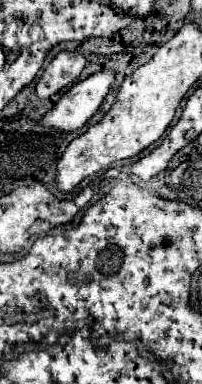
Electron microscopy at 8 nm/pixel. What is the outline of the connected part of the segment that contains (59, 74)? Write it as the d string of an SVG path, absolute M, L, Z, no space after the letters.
M68 50L58 52L48 64L48 68L42 72L40 80L36 82L36 94L40 98L50 98L56 92L72 86L82 74L84 66L86 58L80 52L68 52Z

